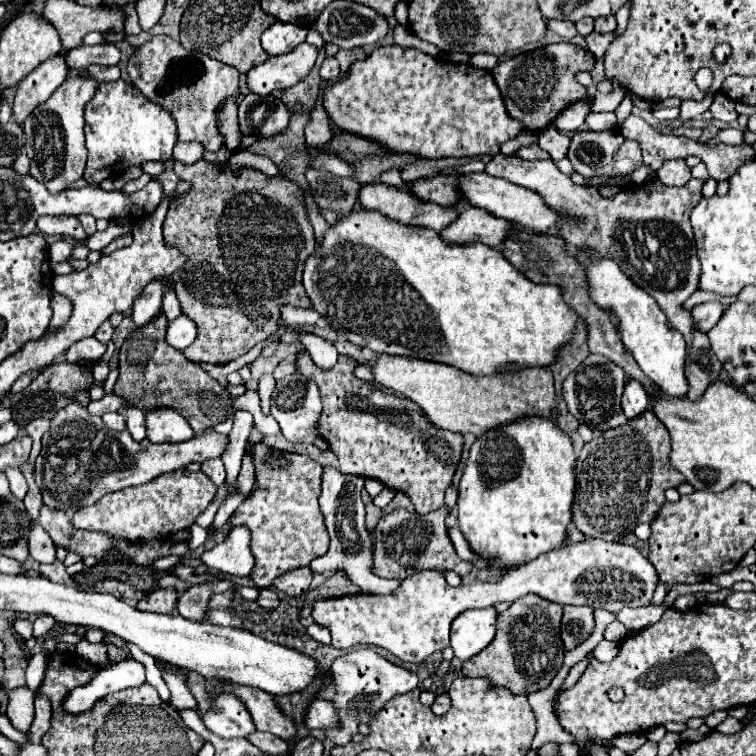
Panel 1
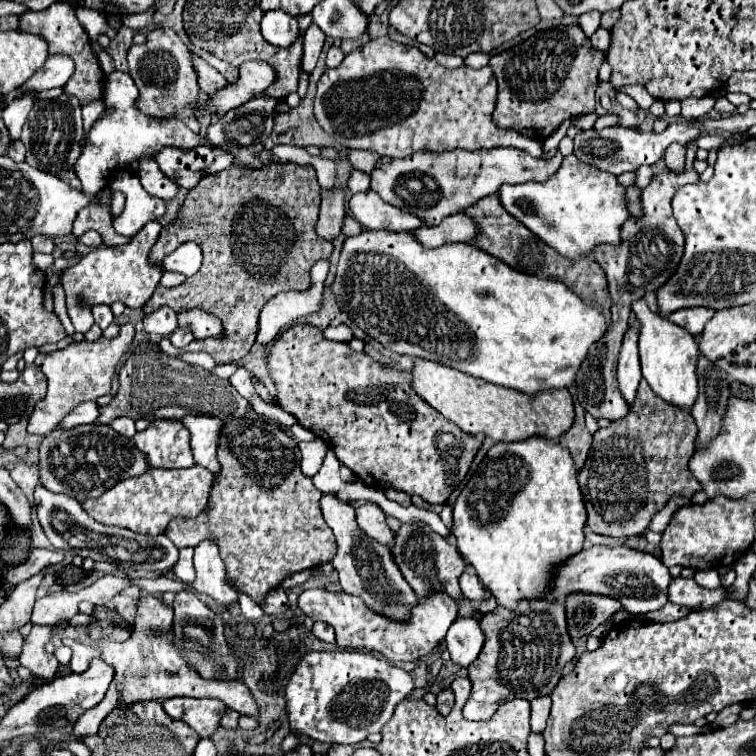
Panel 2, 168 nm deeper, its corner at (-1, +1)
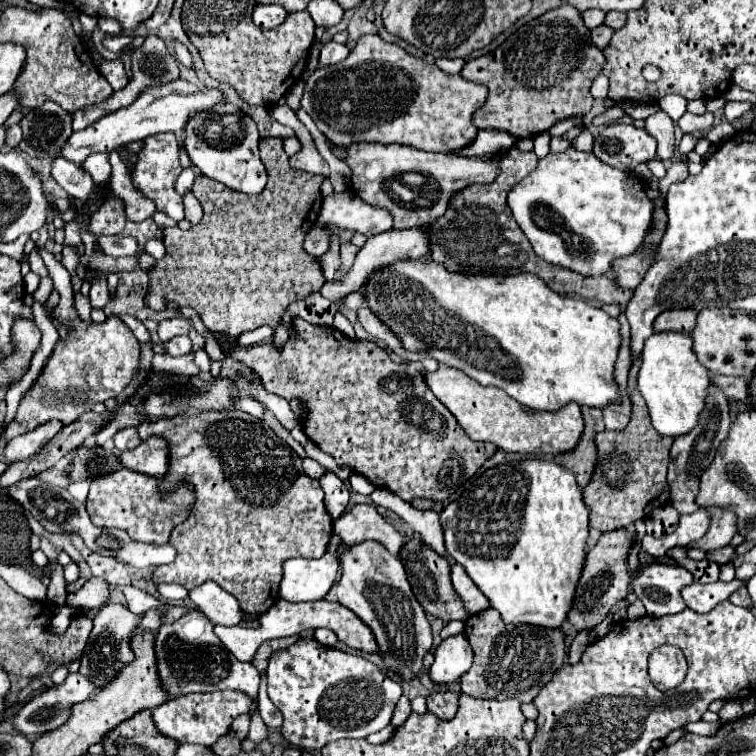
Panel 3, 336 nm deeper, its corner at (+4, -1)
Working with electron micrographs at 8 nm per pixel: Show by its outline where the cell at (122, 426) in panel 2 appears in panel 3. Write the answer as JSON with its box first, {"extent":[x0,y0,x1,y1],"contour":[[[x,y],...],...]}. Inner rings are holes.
{"extent":[114,427,140,451],"contour":[[[136,427],[120,429],[120,431],[114,435],[114,445],[116,445],[116,449],[120,449],[120,451],[134,449],[138,443],[140,443],[140,437],[138,437]]]}

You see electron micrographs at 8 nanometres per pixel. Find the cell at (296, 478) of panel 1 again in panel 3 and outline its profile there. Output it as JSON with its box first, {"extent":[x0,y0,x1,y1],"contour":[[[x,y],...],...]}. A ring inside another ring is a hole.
{"extent":[137,411,332,615],"contour":[[[204,411],[204,413],[198,413],[198,415],[180,415],[180,417],[172,417],[172,419],[164,419],[164,421],[156,421],[156,423],[142,423],[137,428],[138,433],[142,439],[158,433],[158,435],[164,435],[168,441],[170,441],[170,469],[168,469],[168,475],[164,477],[164,483],[162,483],[162,489],[170,489],[176,481],[188,481],[196,487],[196,505],[190,513],[190,517],[172,529],[172,535],[170,535],[170,545],[176,547],[178,551],[178,557],[176,561],[168,563],[168,565],[160,565],[154,569],[152,573],[152,579],[154,583],[178,583],[178,585],[184,585],[186,589],[192,589],[196,585],[202,585],[206,579],[212,579],[216,581],[224,591],[228,591],[230,595],[234,595],[242,607],[242,611],[246,613],[256,613],[256,615],[262,615],[266,613],[276,601],[278,601],[278,585],[280,585],[280,577],[282,577],[282,565],[284,561],[292,559],[292,557],[308,557],[308,559],[318,559],[326,553],[328,549],[328,541],[330,541],[330,535],[332,535],[332,519],[328,515],[328,511],[324,509],[324,493],[318,485],[316,479],[308,479],[302,471],[302,459],[298,457],[298,453],[286,445],[262,419],[256,419],[256,417],[250,417],[248,413],[242,413],[242,411]]]}

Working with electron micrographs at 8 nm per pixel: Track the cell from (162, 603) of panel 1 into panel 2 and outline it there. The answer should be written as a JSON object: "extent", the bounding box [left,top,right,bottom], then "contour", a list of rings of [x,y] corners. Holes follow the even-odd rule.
{"extent":[73,595,257,737],"contour":[[[147,595],[147,597],[141,597],[139,601],[131,639],[123,643],[99,639],[95,643],[95,649],[101,651],[103,661],[115,669],[115,677],[109,685],[105,699],[97,707],[85,711],[81,719],[73,725],[73,737],[95,735],[103,719],[121,705],[129,705],[137,701],[165,701],[171,697],[213,697],[213,699],[221,699],[227,707],[235,709],[241,715],[257,717],[255,699],[243,681],[229,683],[229,681],[201,679],[197,671],[193,671],[185,663],[185,657],[179,653],[179,649],[175,649],[175,645],[167,637],[167,631],[171,629],[171,621],[173,621],[173,609],[167,607],[161,599]]]}

